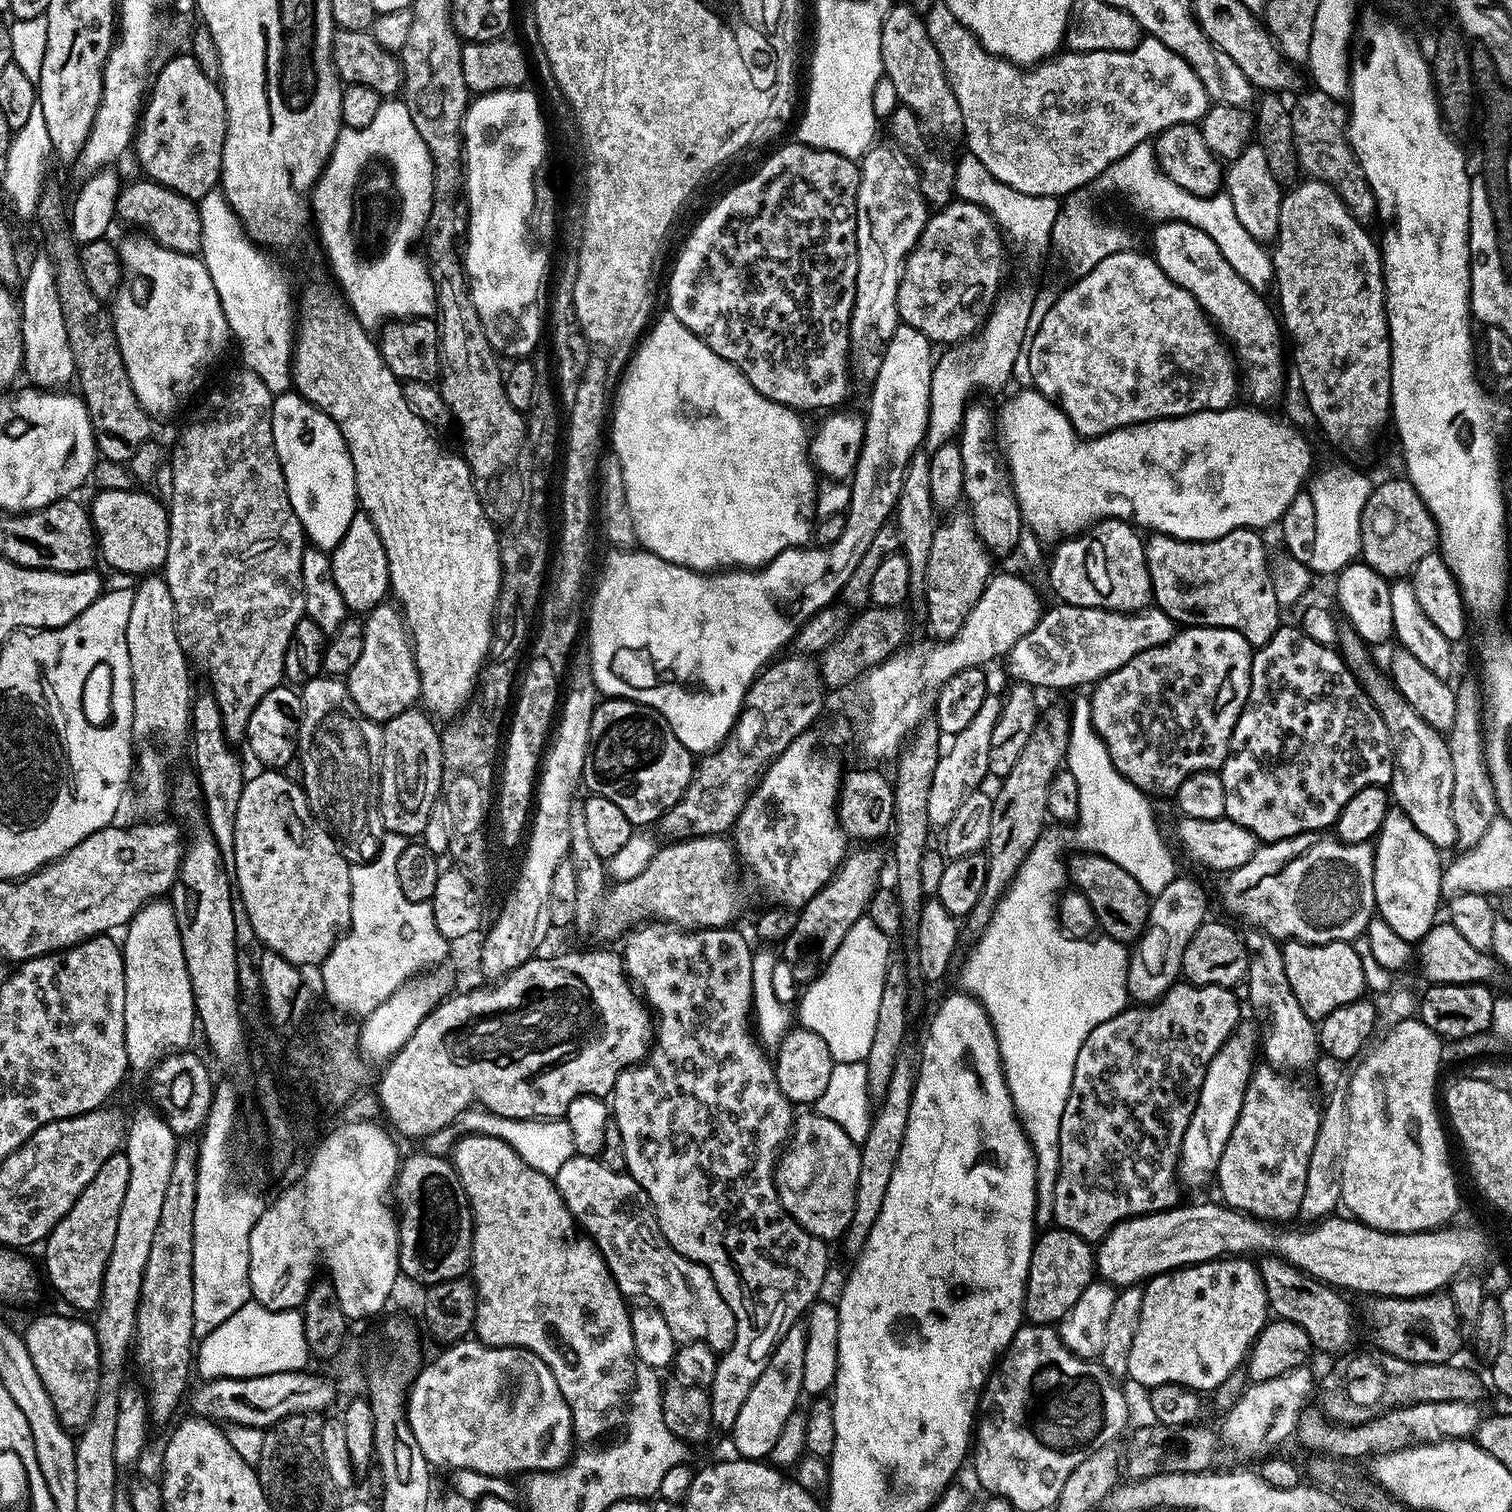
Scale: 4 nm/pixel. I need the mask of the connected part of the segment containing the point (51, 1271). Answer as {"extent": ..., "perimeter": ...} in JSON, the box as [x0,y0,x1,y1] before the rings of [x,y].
{"extent":[43,1151,130,1314],"perimeter":[[[123,1151],[115,1152],[102,1164],[102,1170],[94,1174],[90,1186],[78,1194],[78,1202],[70,1206],[66,1218],[62,1218],[48,1239],[43,1241],[44,1268],[48,1271],[48,1280],[53,1290],[70,1307],[77,1308],[72,1309],[77,1313],[92,1314],[100,1307],[106,1262],[110,1262],[110,1250],[114,1250],[118,1214],[122,1214],[122,1201],[126,1199],[129,1186],[130,1162]]]}

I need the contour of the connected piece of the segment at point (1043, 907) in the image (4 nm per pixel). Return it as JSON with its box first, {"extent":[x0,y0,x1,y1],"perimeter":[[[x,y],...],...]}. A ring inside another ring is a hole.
{"extent":[959,827,1130,1226],"perimeter":[[[1049,827],[1038,842],[1034,842],[1030,854],[1026,854],[1026,862],[1022,862],[1011,886],[996,903],[992,921],[975,937],[976,945],[969,950],[960,968],[959,984],[984,1007],[992,1023],[1012,1105],[1016,1107],[1020,1126],[1036,1155],[1036,1222],[1040,1226],[1051,1225],[1054,1220],[1054,1186],[1060,1173],[1062,1110],[1066,1110],[1066,1098],[1070,1098],[1078,1050],[1082,1050],[1082,1042],[1090,1038],[1090,1030],[1094,1030],[1094,1026],[1110,1022],[1110,1018],[1125,1011],[1130,1004],[1129,949],[1103,934],[1085,940],[1073,939],[1061,928],[1057,919],[1058,897],[1069,883],[1064,840],[1059,831],[1059,827]]]}

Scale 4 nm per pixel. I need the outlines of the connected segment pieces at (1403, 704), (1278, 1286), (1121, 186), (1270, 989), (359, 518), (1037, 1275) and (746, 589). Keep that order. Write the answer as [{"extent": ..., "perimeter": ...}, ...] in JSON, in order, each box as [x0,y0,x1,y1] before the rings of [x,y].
[{"extent":[1338,622,1456,850],"perimeter":[[[1346,622],[1341,623],[1338,628],[1338,651],[1343,656],[1348,669],[1354,673],[1356,679],[1364,687],[1365,694],[1374,702],[1382,722],[1386,722],[1386,730],[1392,739],[1390,796],[1395,807],[1404,811],[1410,818],[1410,822],[1414,822],[1414,826],[1418,826],[1418,830],[1422,830],[1422,834],[1426,834],[1426,838],[1430,838],[1430,842],[1435,848],[1447,850],[1449,847],[1451,849],[1456,842],[1454,818],[1450,812],[1450,800],[1454,798],[1454,765],[1450,762],[1450,750],[1445,733],[1434,730],[1434,726],[1426,723],[1418,714],[1418,710],[1414,710],[1414,706],[1410,706],[1410,702],[1406,702],[1406,698],[1402,698],[1400,691],[1392,687],[1391,679],[1385,673],[1383,676],[1379,666],[1372,661],[1372,656],[1368,653],[1371,652],[1369,645],[1365,644],[1364,640]]]},{"extent":[1258,1254,1352,1354],"perimeter":[[[1275,1254],[1265,1255],[1261,1260],[1264,1261],[1259,1261],[1258,1267],[1269,1309],[1279,1319],[1302,1326],[1313,1349],[1321,1348],[1324,1352],[1332,1352],[1331,1354],[1343,1353],[1352,1340],[1352,1308],[1343,1300],[1345,1297],[1327,1284],[1313,1282],[1300,1269]]]},{"extent":[1098,142,1274,290],"perimeter":[[[1145,142],[1134,146],[1130,154],[1118,158],[1106,169],[1098,181],[1098,187],[1104,192],[1121,192],[1140,212],[1145,212],[1152,222],[1177,220],[1186,222],[1214,238],[1218,242],[1218,250],[1222,250],[1222,258],[1242,274],[1246,282],[1257,290],[1271,289],[1274,284],[1272,270],[1272,254],[1265,245],[1259,244],[1238,222],[1238,214],[1234,214],[1234,202],[1226,194],[1215,196],[1195,196],[1190,190],[1182,190],[1178,182],[1170,182],[1170,178],[1160,169],[1156,161],[1156,149],[1151,143]]]},{"extent":[1244,930,1322,1072],"perimeter":[[[1252,930],[1249,933],[1244,936],[1244,945],[1248,947],[1248,1004],[1268,1015],[1268,1033],[1264,1032],[1262,1036],[1262,1052],[1264,1048],[1264,1056],[1268,1059],[1265,1061],[1277,1072],[1304,1072],[1314,1067],[1316,1059],[1322,1056],[1317,1025],[1302,1010],[1302,1006],[1298,1006],[1298,998],[1294,998],[1294,990],[1290,990],[1283,947],[1262,931]]]},{"extent":[330,510,390,614],"perimeter":[[[363,510],[357,511],[356,516],[350,518],[346,538],[338,542],[330,555],[334,586],[338,586],[338,591],[342,593],[342,602],[346,602],[349,613],[367,614],[385,603],[390,592],[386,550],[382,546],[382,538],[378,538],[378,530],[374,530],[374,522]]]},{"extent":[1024,1227,1095,1324],"perimeter":[[[1055,1227],[1043,1231],[1032,1248],[1024,1291],[1025,1319],[1031,1324],[1059,1323],[1095,1275],[1095,1251],[1091,1243],[1072,1231]]]},{"extent":[586,324,934,754],"perimeter":[[[900,324],[894,330],[894,338],[890,338],[890,342],[886,346],[886,354],[882,354],[882,366],[878,366],[878,378],[870,386],[872,397],[868,400],[868,416],[863,417],[864,441],[862,442],[862,450],[856,463],[856,469],[852,471],[850,477],[852,493],[850,494],[850,506],[846,513],[846,530],[842,534],[842,538],[838,538],[838,542],[823,546],[787,548],[782,550],[782,554],[778,554],[773,560],[769,560],[763,568],[755,570],[717,570],[711,574],[695,572],[692,568],[683,568],[674,562],[666,562],[666,558],[658,558],[653,552],[633,550],[632,548],[612,550],[612,553],[604,560],[604,569],[600,572],[600,581],[597,582],[596,593],[592,596],[592,613],[589,611],[586,616],[588,656],[592,659],[590,675],[593,684],[596,685],[597,693],[617,700],[633,700],[646,705],[647,708],[653,708],[654,711],[659,712],[661,718],[670,726],[670,730],[678,738],[678,742],[682,742],[682,746],[686,746],[688,752],[707,754],[720,746],[720,743],[728,737],[730,730],[736,725],[740,710],[744,706],[744,695],[748,693],[756,677],[765,668],[769,667],[773,657],[780,654],[775,654],[775,652],[780,652],[783,648],[787,649],[802,625],[818,610],[827,608],[843,593],[846,582],[850,582],[850,576],[854,574],[854,570],[858,570],[858,562],[862,562],[862,554],[866,554],[866,550],[870,550],[870,542],[874,542],[874,538],[878,538],[882,526],[893,519],[896,503],[902,490],[904,475],[906,474],[906,466],[912,455],[919,451],[925,443],[928,415],[930,414],[931,374],[934,363],[932,348],[934,349],[933,341],[928,340],[926,334],[922,334],[922,330],[914,330],[914,326],[909,324]]]}]

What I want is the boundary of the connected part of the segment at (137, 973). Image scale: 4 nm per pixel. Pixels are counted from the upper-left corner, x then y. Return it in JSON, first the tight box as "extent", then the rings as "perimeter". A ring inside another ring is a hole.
{"extent":[122,899,198,1074],"perimeter":[[[167,899],[149,900],[144,907],[139,908],[133,914],[131,920],[128,921],[124,934],[122,951],[124,953],[124,977],[126,978],[126,1058],[128,1059],[128,1067],[133,1073],[144,1072],[144,1074],[148,1074],[151,1073],[152,1069],[155,1068],[160,1060],[164,1060],[172,1053],[185,1051],[191,1045],[188,1043],[191,1042],[192,1035],[197,1035],[198,1021],[196,1019],[196,1007],[194,1006],[194,994],[190,986],[190,974],[186,970],[186,958],[182,954],[182,938],[178,930],[178,922],[176,921],[176,915],[174,914],[172,905]]]}

